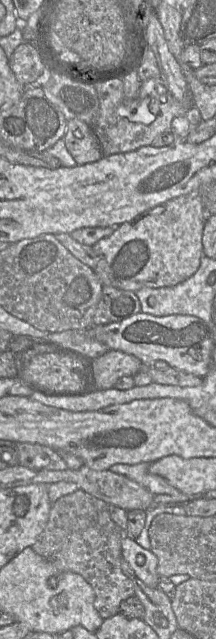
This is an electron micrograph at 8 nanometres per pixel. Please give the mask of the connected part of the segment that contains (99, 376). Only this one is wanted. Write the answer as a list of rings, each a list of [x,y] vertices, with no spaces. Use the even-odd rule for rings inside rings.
[[[108,350],[98,358],[88,363],[89,368],[89,385],[87,392],[92,389],[105,390],[114,387],[116,381],[122,376],[134,376],[141,371],[143,363],[134,355],[124,353],[118,350]]]

